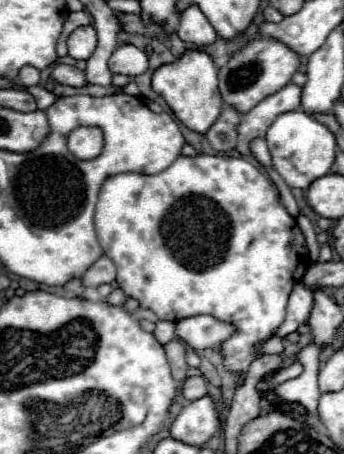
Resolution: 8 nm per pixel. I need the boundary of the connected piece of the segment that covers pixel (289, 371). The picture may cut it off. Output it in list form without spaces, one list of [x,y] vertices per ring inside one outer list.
[[[294,361],[290,365],[283,366],[281,369],[276,371],[269,380],[271,390],[283,382],[298,377],[303,371],[302,365]]]

